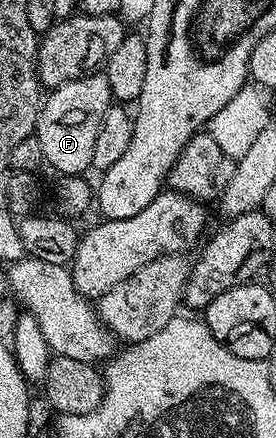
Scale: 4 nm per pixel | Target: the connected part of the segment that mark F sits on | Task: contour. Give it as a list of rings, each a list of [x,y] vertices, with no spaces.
[[[87,74],[53,89],[43,99],[38,110],[36,135],[42,159],[63,176],[81,176],[91,171],[92,149],[96,147],[96,133],[100,122],[110,109],[112,97],[108,78],[104,74]]]

